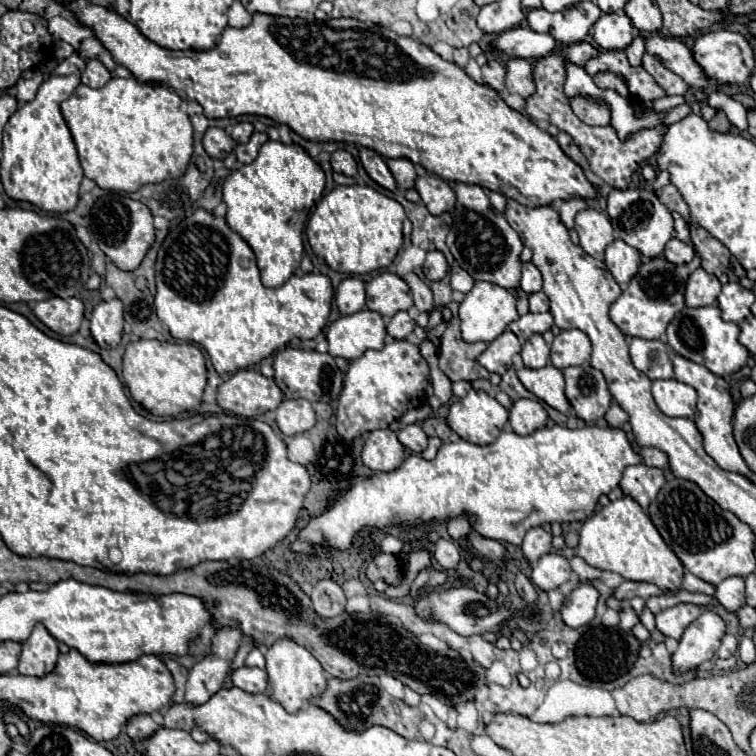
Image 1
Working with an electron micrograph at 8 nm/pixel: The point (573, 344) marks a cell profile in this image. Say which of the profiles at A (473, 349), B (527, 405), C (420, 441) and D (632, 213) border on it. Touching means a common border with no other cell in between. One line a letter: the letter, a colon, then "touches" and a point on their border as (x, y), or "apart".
A: apart
B: apart
C: apart
D: apart

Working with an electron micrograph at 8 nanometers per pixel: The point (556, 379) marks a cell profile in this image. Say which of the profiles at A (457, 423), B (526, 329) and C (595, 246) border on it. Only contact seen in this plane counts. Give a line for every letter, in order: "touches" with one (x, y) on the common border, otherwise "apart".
A: apart
B: apart
C: apart

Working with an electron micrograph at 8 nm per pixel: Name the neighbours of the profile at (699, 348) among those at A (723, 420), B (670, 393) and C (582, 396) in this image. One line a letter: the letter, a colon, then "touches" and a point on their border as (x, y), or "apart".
A: touches (699, 364)
B: apart
C: apart

